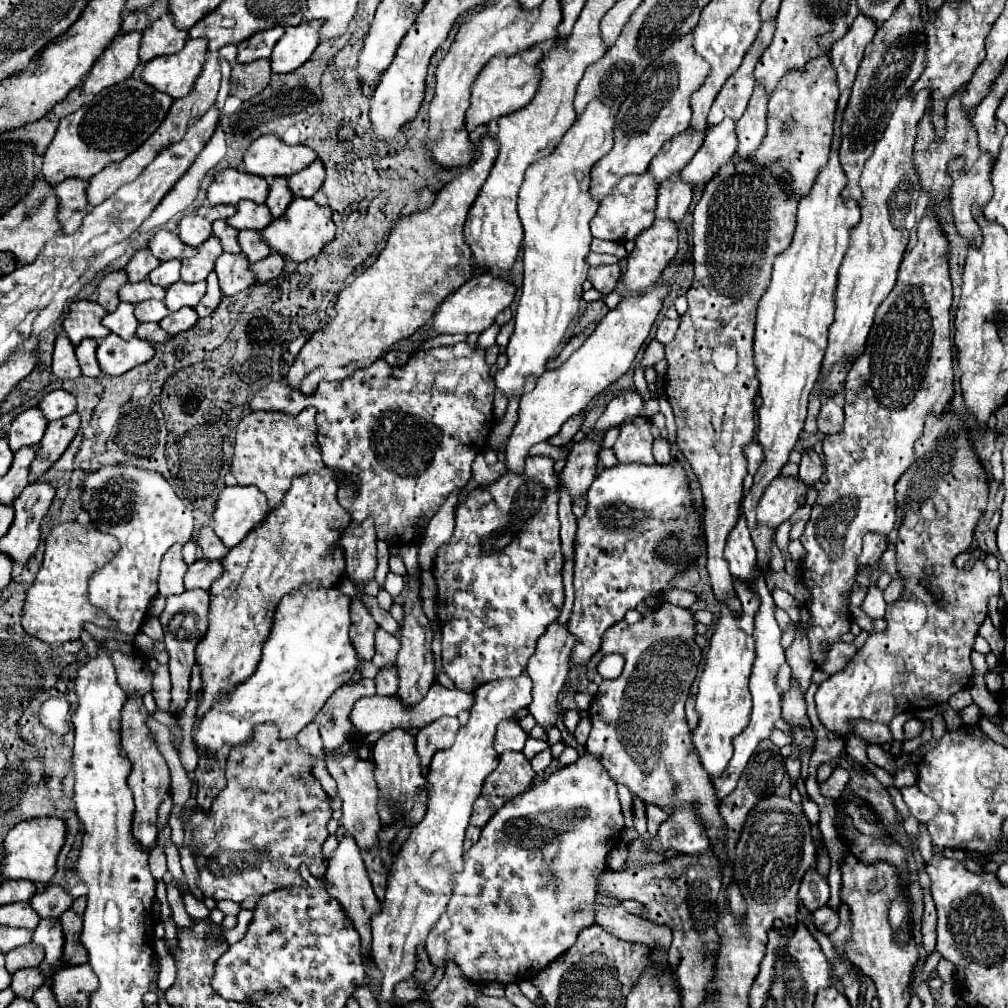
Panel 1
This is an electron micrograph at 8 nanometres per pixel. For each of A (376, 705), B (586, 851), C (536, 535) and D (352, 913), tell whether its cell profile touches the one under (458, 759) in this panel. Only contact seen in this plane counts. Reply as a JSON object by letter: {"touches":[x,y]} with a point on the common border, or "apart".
{"A":{"touches":[473,701]},"B":{"touches":[452,881]},"C":{"touches":[498,679]},"D":{"touches":[370,928]}}

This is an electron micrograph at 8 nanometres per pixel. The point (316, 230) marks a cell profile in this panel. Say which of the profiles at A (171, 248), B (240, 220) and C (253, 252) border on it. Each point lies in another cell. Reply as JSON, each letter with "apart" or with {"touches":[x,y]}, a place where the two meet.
{"A":"apart","B":{"touches":[267,226]},"C":{"touches":[265,242]}}

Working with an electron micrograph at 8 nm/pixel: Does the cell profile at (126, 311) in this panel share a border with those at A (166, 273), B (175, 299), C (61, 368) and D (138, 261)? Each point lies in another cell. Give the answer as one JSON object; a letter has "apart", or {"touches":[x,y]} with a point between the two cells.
{"A":"apart","B":"apart","C":"apart","D":"apart"}

